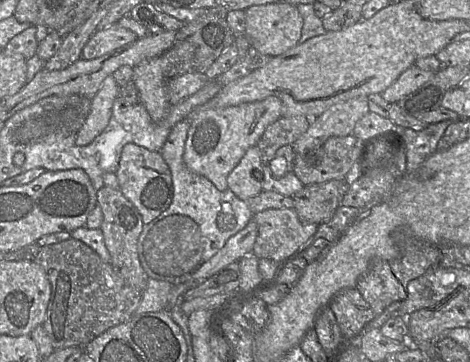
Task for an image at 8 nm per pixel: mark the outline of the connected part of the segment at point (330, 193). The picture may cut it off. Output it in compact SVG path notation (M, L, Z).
M347 179L330 180L304 186L292 196L298 219L303 224L328 222L349 189Z

